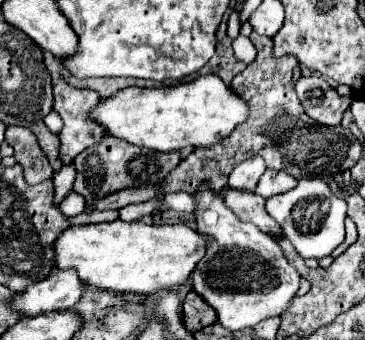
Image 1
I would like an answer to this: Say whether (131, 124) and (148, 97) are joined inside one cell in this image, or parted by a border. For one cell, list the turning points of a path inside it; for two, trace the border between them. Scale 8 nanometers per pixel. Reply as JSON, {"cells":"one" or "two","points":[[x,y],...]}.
{"cells":"one","points":[[139,114]]}

